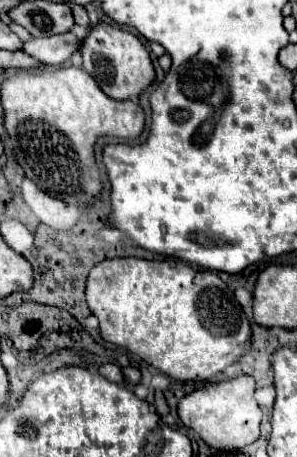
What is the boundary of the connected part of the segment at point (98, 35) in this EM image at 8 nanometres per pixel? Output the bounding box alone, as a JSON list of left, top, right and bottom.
[82,23,156,101]

